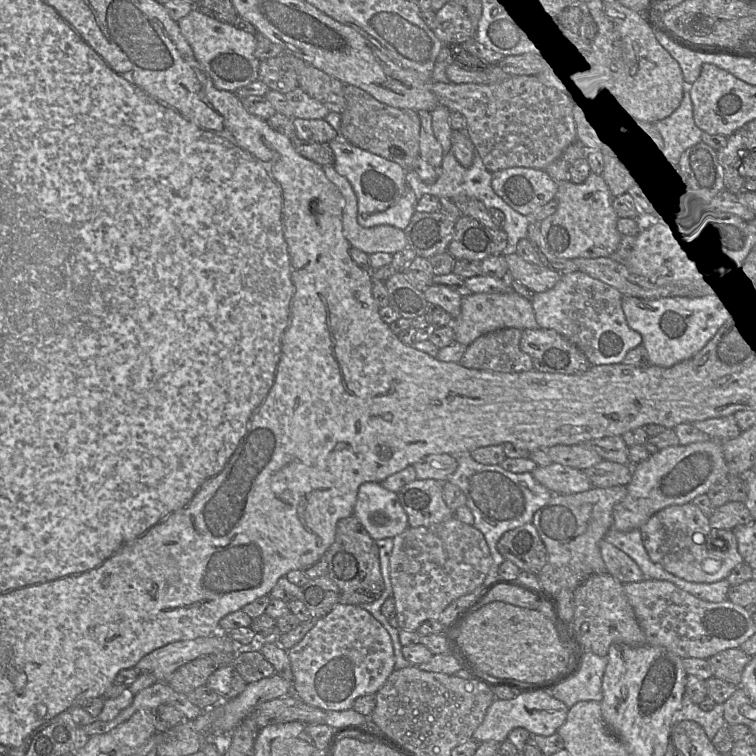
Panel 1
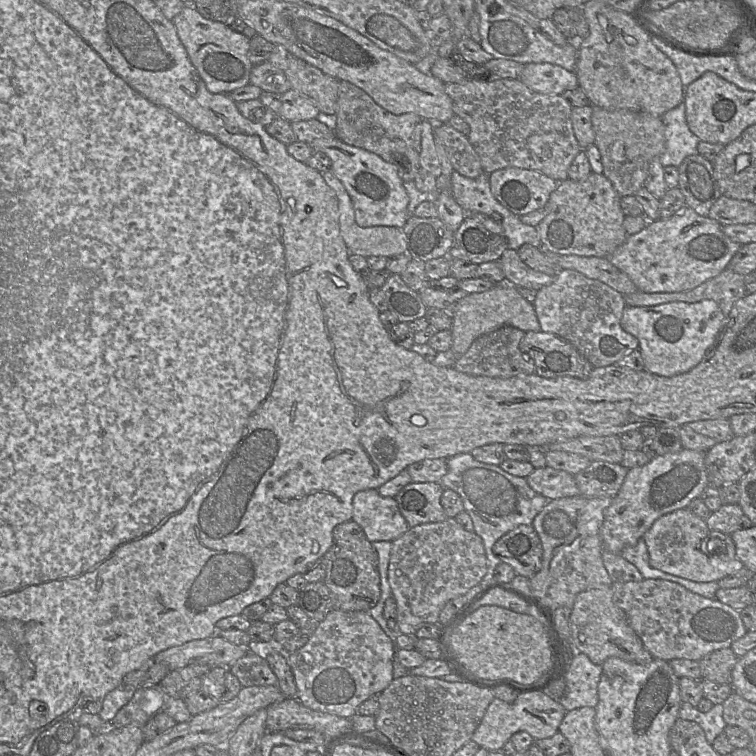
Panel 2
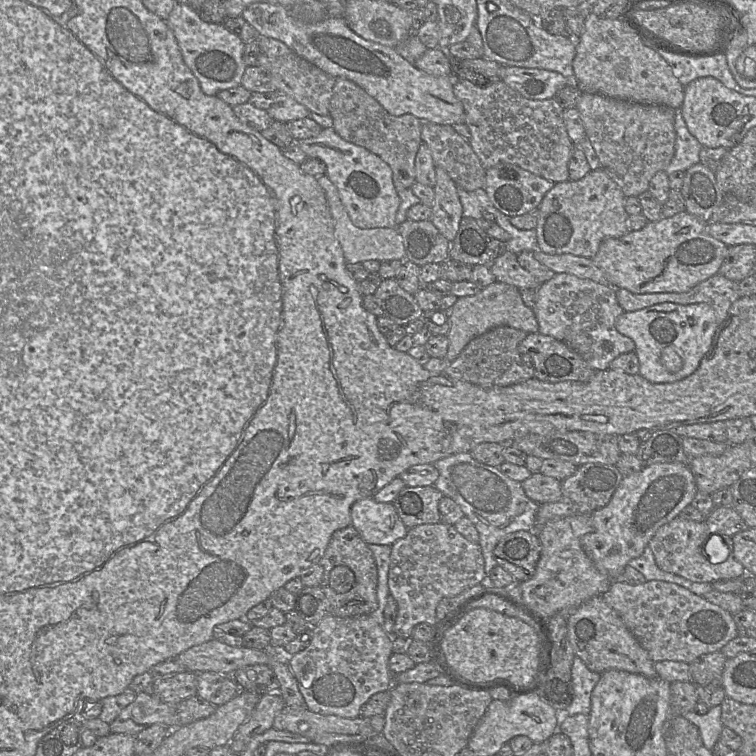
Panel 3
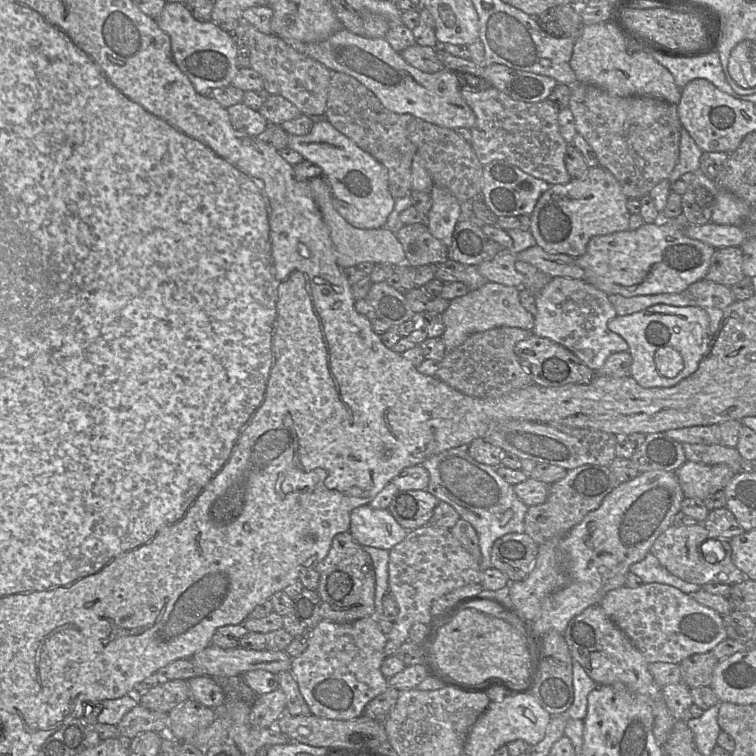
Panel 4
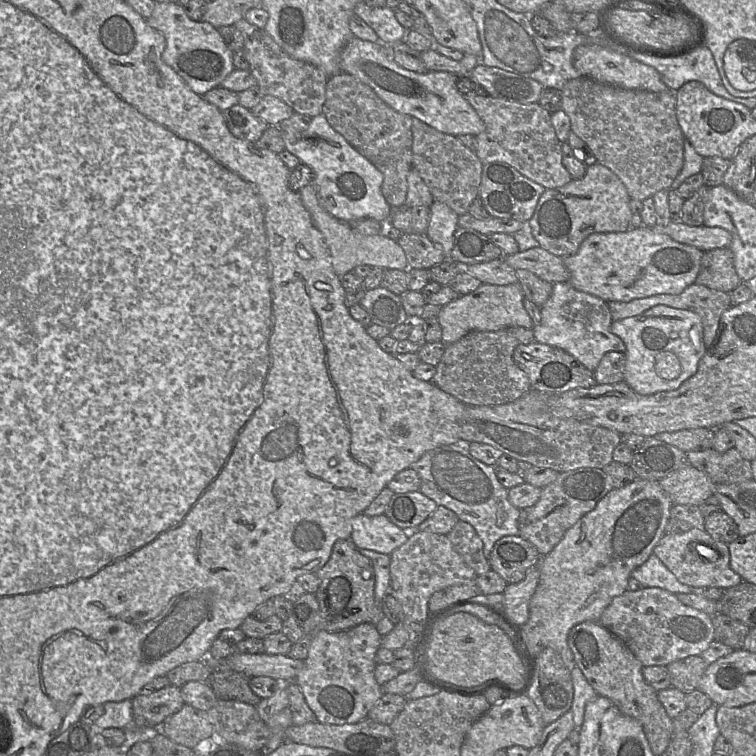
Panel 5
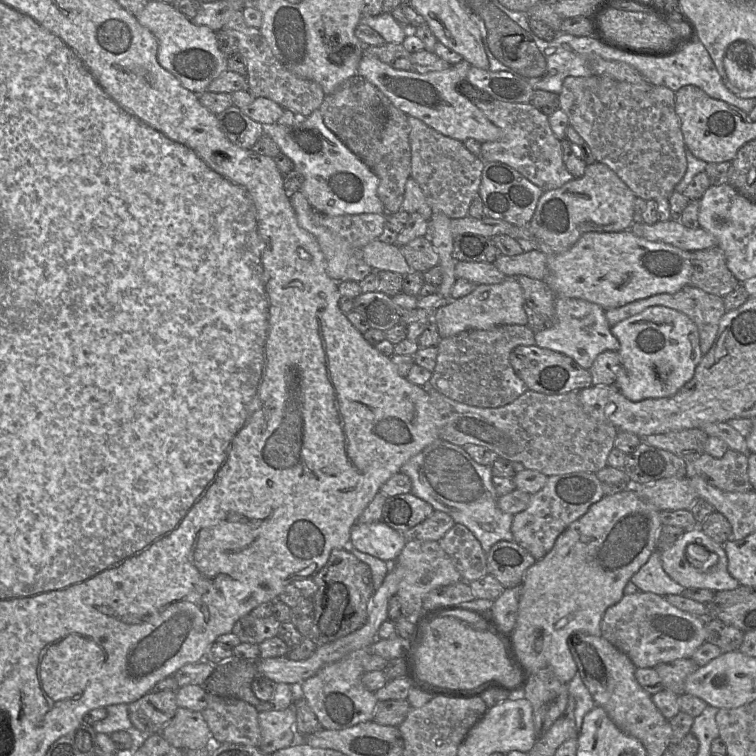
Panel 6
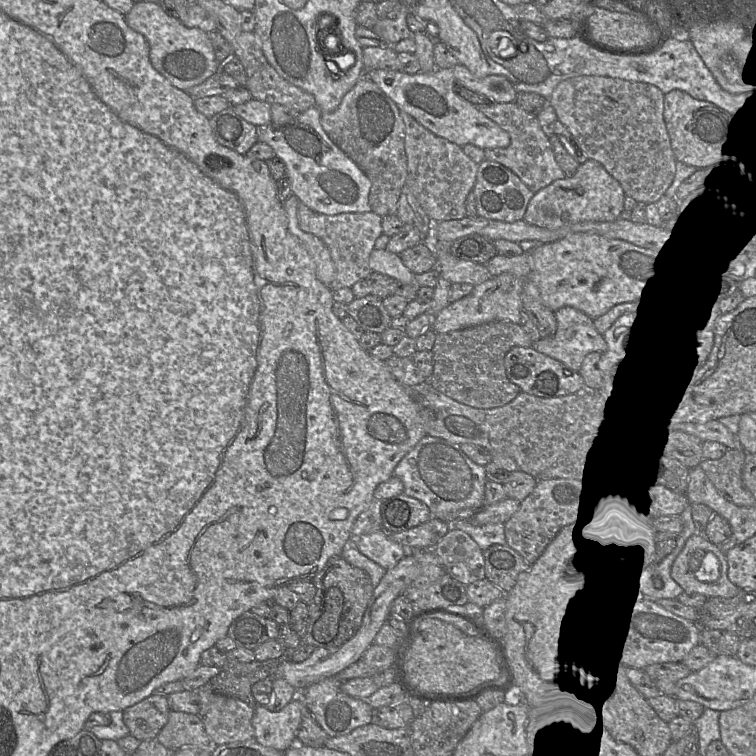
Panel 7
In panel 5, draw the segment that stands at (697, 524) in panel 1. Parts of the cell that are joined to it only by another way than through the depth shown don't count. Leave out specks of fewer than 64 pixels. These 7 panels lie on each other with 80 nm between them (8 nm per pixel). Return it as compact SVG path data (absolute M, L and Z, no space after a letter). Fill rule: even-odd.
M691 527L690 530L680 534L665 534L656 544L653 549L653 554L673 573L677 580L690 587L717 587L723 590L739 585L743 580L736 572L730 567L730 554L728 544L714 540L703 527ZM692 543L700 543L702 545L712 548L718 553L718 559L710 562L705 556L700 556L694 548L691 548Z

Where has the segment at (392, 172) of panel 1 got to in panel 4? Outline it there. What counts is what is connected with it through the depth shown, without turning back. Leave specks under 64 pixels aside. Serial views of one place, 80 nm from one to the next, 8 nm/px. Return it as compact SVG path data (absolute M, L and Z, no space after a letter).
M326 119L315 122L307 135L289 135L288 147L321 168L321 176L331 190L333 205L349 224L359 229L385 226L396 200L389 192L388 170L383 164L335 129Z

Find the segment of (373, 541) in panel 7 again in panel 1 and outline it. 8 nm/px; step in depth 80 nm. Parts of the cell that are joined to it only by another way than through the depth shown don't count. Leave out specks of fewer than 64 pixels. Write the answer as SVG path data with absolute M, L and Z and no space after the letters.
M366 482L359 486L353 515L374 540L393 539L409 527L408 516L398 494L377 482Z

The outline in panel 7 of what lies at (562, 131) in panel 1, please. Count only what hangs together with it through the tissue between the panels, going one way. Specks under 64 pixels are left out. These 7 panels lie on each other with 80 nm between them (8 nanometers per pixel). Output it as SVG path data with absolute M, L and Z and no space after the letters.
M515 102L475 106L508 132L511 139L510 145L506 148L483 149L486 160L496 161L507 167L534 193L549 186L555 180L567 178L555 159L550 138L542 130L536 116L526 112Z

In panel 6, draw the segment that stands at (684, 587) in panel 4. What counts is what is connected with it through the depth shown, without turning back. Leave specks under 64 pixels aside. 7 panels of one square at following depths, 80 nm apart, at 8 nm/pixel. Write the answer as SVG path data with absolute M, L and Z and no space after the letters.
M655 550L649 560L635 573L631 580L640 591L660 596L681 595L685 588L676 583L663 569L660 551Z

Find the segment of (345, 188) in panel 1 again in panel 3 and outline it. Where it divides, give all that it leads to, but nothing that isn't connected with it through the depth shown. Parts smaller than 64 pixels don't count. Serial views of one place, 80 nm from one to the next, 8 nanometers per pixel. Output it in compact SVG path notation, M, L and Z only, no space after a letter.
M324 174L322 176L318 176L317 182L324 191L334 222L334 234L342 247L347 263L362 263L366 260L377 260L380 262L387 260L405 260L406 250L403 238L397 228L378 227L361 229L355 226L340 200L337 188L330 179Z

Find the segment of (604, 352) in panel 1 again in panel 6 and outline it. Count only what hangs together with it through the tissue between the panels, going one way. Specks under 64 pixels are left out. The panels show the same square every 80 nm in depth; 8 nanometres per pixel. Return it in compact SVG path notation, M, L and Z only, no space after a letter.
M556 297L553 324L535 333L535 344L572 358L580 367L589 370L596 357L604 351L620 349L620 343L610 331L605 310L594 303L566 297Z

